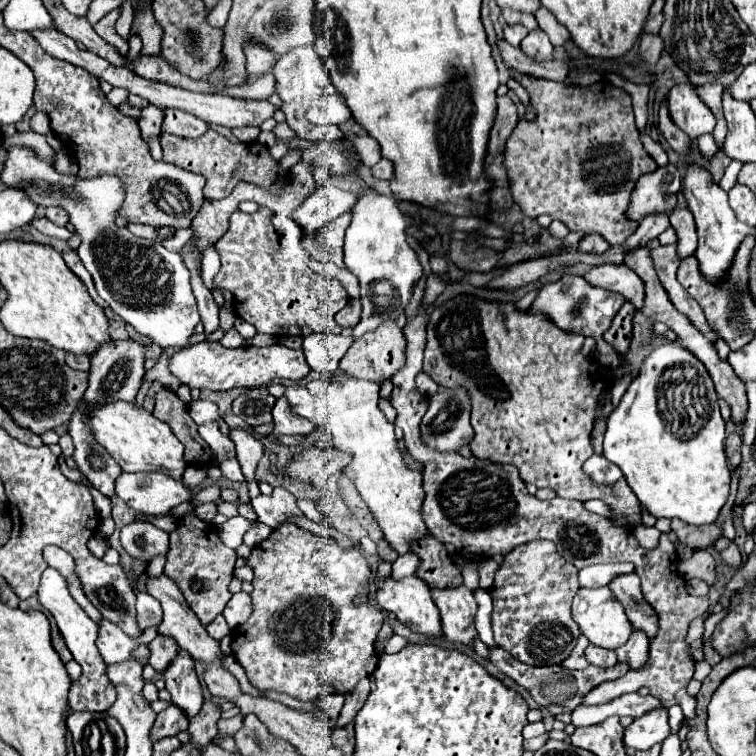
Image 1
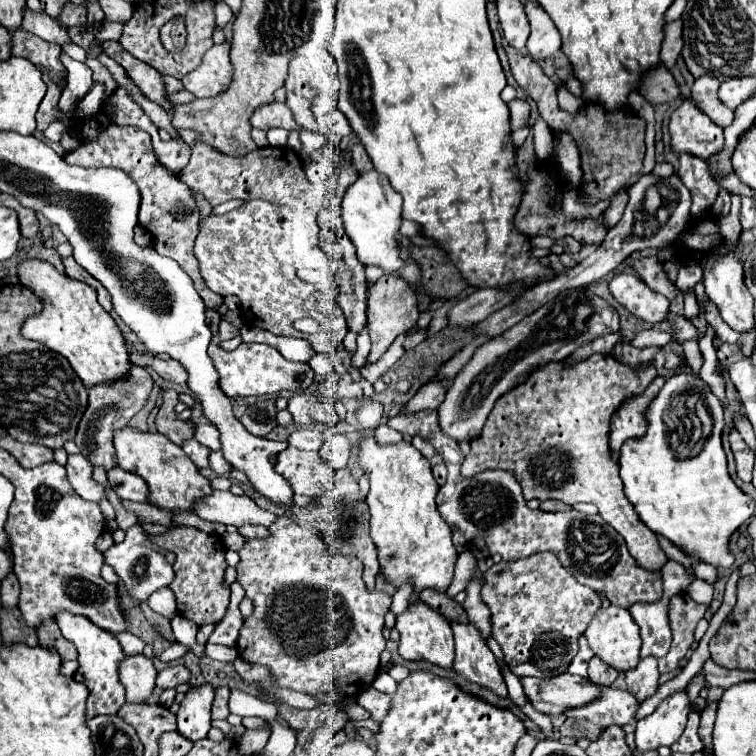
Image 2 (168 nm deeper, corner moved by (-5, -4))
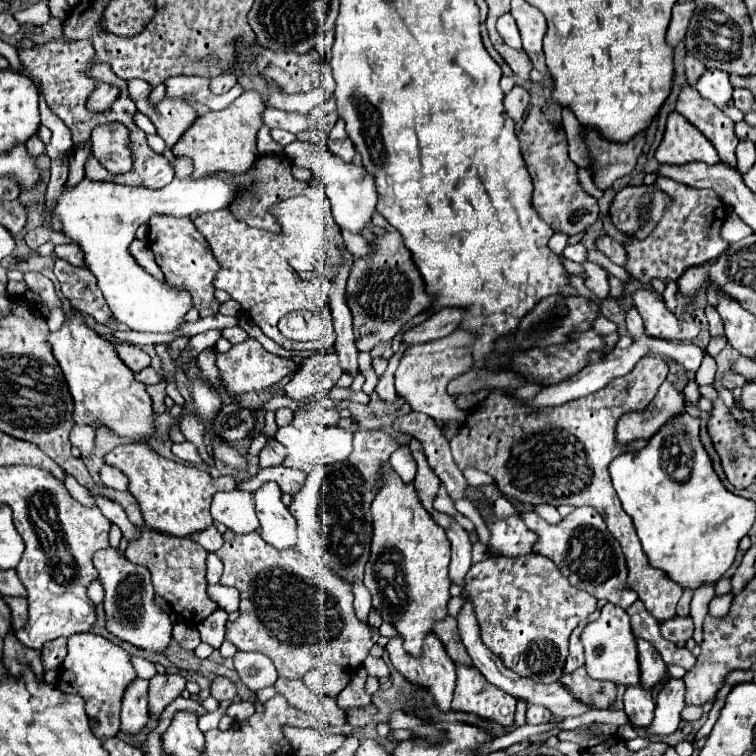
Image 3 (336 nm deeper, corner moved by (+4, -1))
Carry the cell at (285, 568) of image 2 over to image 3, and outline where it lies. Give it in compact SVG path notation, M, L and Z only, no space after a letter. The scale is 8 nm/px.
M230 529L222 535L224 537L224 545L216 551L216 555L222 559L222 563L224 563L224 575L222 575L222 579L220 579L220 583L222 585L232 585L232 587L236 587L238 591L240 591L240 617L236 619L236 621L232 621L232 623L228 623L228 629L226 629L226 639L228 641L232 641L236 647L238 647L238 651L260 651L260 653L264 653L264 655L268 655L270 659L272 659L272 663L274 663L274 667L276 667L276 671L278 671L278 677L282 677L282 679L294 679L294 681L304 681L304 684L316 695L325 695L332 697L332 695L328 695L328 689L334 685L334 667L344 667L346 669L346 675L350 675L350 679L346 679L346 686L349 684L351 680L351 673L356 671L358 667L362 667L362 661L368 657L368 651L370 651L370 647L374 645L374 641L372 641L372 631L370 631L370 623L368 621L360 621L358 617L356 617L356 613L354 613L354 595L352 595L352 587L348 587L348 583L344 583L346 579L338 579L338 575L334 575L334 571L330 571L326 565L322 565L322 563L314 563L314 561L310 561L310 559L306 559L298 549L276 549L276 547L270 547L270 543L266 543L264 539L262 539L262 535L260 535L260 531L252 531L252 533L248 533L248 535L236 535L236 533L232 533Z

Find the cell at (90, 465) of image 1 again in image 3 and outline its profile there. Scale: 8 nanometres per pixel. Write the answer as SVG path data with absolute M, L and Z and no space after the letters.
M146 367L146 369L140 371L140 373L136 373L134 377L137 381L144 383L144 385L160 383L160 375L158 375L154 369L150 369L150 367Z

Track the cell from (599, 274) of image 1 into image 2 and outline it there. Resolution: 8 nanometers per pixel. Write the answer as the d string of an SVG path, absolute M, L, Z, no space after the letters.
M617 274L609 282L609 290L621 306L645 322L659 324L667 318L669 300L663 294L651 290L635 274Z

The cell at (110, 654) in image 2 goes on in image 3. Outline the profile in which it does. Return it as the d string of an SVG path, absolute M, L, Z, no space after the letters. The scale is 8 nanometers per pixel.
M78 633L68 637L68 655L60 667L58 689L64 693L76 693L86 701L86 713L98 721L94 729L98 737L112 737L120 729L120 703L126 685L136 677L130 663L130 655L110 639L94 633Z

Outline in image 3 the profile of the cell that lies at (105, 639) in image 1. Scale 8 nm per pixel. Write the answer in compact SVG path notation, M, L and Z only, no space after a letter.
M136 677L130 687L126 687L126 697L122 697L122 727L124 733L138 733L148 721L148 679Z

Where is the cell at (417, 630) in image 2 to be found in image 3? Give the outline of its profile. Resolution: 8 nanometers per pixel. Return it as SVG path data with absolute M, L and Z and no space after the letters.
M396 635L394 639L390 639L386 643L386 651L390 655L390 661L392 665L412 683L416 685L426 685L436 703L440 705L442 711L448 711L450 709L450 701L452 701L452 693L454 693L454 681L456 681L456 671L454 671L454 661L448 657L442 641L438 639L438 635L426 635L426 643L422 647L422 655L420 657L414 657L414 655L406 655L406 649L402 647L402 635Z

